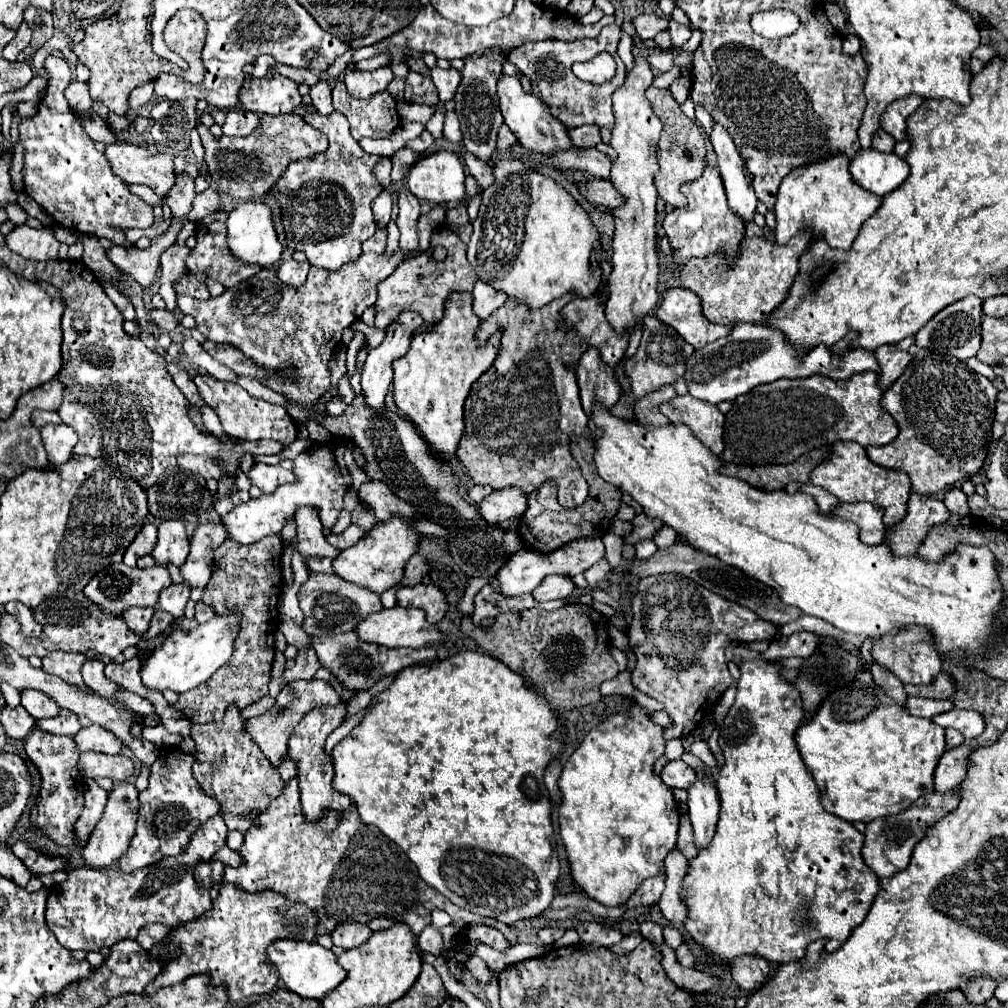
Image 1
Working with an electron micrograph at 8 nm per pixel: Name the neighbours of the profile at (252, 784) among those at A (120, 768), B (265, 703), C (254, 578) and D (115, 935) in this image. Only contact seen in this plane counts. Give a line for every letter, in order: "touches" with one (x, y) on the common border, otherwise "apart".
A: apart
B: touches (242, 715)
C: touches (220, 718)
D: touches (223, 821)

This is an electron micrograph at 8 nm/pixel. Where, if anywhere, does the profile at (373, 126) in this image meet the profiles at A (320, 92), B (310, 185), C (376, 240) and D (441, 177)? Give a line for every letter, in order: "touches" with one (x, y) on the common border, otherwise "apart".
A: touches (331, 96)
B: touches (348, 123)
C: apart
D: apart

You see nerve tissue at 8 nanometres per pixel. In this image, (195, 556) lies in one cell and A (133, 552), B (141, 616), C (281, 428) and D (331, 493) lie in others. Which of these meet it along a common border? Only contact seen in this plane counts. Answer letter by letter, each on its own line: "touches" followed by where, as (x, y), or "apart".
A: apart
B: apart
C: apart
D: touches (226, 527)

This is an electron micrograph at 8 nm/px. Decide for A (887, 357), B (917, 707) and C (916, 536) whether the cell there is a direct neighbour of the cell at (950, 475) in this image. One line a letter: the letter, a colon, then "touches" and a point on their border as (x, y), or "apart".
A: touches (900, 374)
B: apart
C: touches (922, 493)

